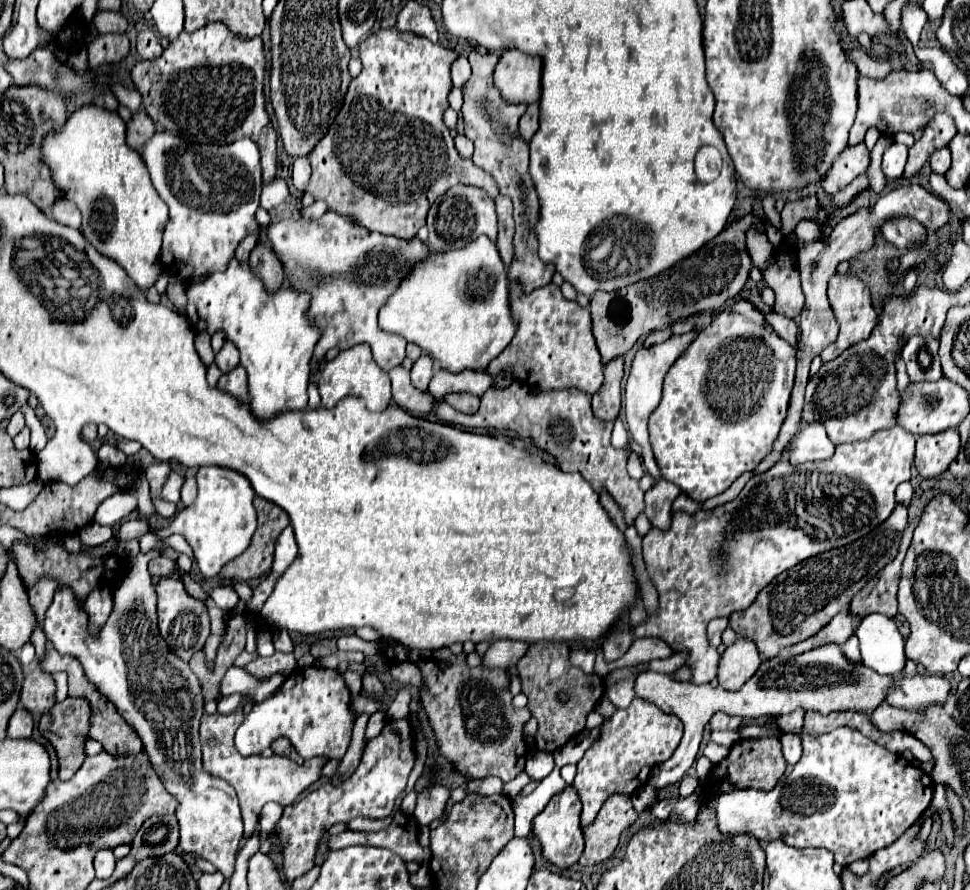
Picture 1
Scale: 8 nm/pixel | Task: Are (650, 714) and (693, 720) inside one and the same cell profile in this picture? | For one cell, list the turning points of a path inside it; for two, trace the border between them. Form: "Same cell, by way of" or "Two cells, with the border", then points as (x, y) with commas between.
Two cells, with the border (636, 697), (657, 705), (663, 713), (676, 715), (684, 725), (684, 735), (677, 750), (670, 759), (654, 766), (646, 784)

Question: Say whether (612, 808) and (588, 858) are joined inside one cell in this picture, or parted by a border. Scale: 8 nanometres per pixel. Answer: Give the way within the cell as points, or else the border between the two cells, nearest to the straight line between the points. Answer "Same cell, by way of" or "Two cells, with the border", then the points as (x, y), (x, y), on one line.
Same cell, by way of (618, 826)

